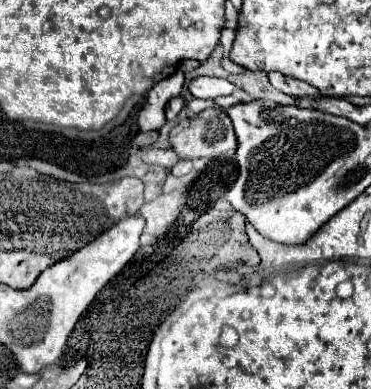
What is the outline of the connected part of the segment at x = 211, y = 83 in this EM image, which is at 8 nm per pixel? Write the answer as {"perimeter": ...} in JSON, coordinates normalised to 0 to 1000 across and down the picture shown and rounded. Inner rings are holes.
{"perimeter":[[[528,198],[512,213],[512,239],[534,254],[582,254],[598,244],[620,244],[636,224],[609,208],[609,203],[588,203],[588,198]]]}

